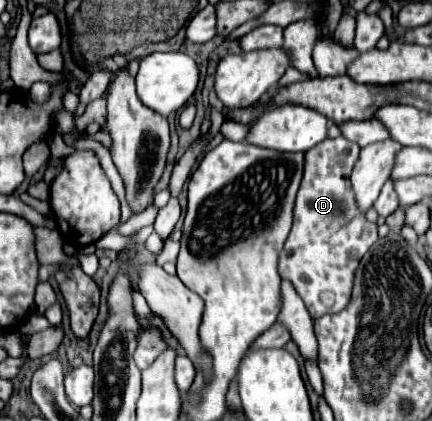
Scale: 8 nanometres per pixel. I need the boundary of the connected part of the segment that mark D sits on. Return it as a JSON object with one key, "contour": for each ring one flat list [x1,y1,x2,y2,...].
{"contour":[[344,137,326,139,306,153,304,177,294,207,294,225,280,253,278,271,280,277,296,287,312,319,338,313,348,305,354,269,378,239,376,223,368,223,354,209,354,193,350,193,348,175,358,155,360,147]]}

